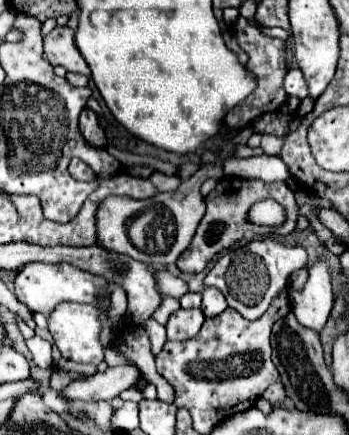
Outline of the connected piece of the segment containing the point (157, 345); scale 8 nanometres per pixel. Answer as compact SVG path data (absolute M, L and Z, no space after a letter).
M148 319L148 321L144 323L144 329L146 329L148 337L150 337L152 353L154 353L154 355L156 355L156 353L160 353L162 345L166 343L166 327L162 327L160 323L156 323L154 319Z

